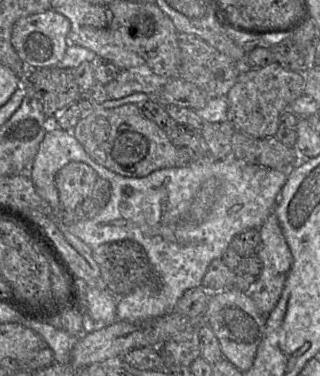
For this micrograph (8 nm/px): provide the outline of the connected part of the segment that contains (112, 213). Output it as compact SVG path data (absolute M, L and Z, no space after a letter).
M51 128L40 143L28 174L37 193L54 211L62 205L56 187L58 171L69 162L83 162L111 185L111 197L92 219L71 223L69 231L91 248L120 240L138 242L159 276L159 288L136 289L119 297L117 321L148 323L174 311L184 293L202 287L210 263L222 257L233 237L249 229L259 229L274 212L288 170L276 170L246 163L232 157L203 159L180 168L165 168L143 178L118 175L94 161L71 131Z

